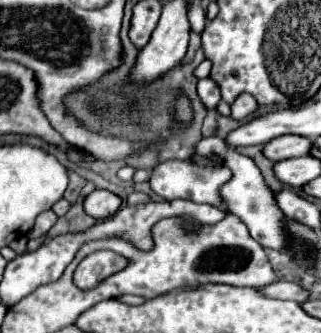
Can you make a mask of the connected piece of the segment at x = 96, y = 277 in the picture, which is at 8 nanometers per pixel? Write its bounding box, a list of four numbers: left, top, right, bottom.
[74,251,126,291]

